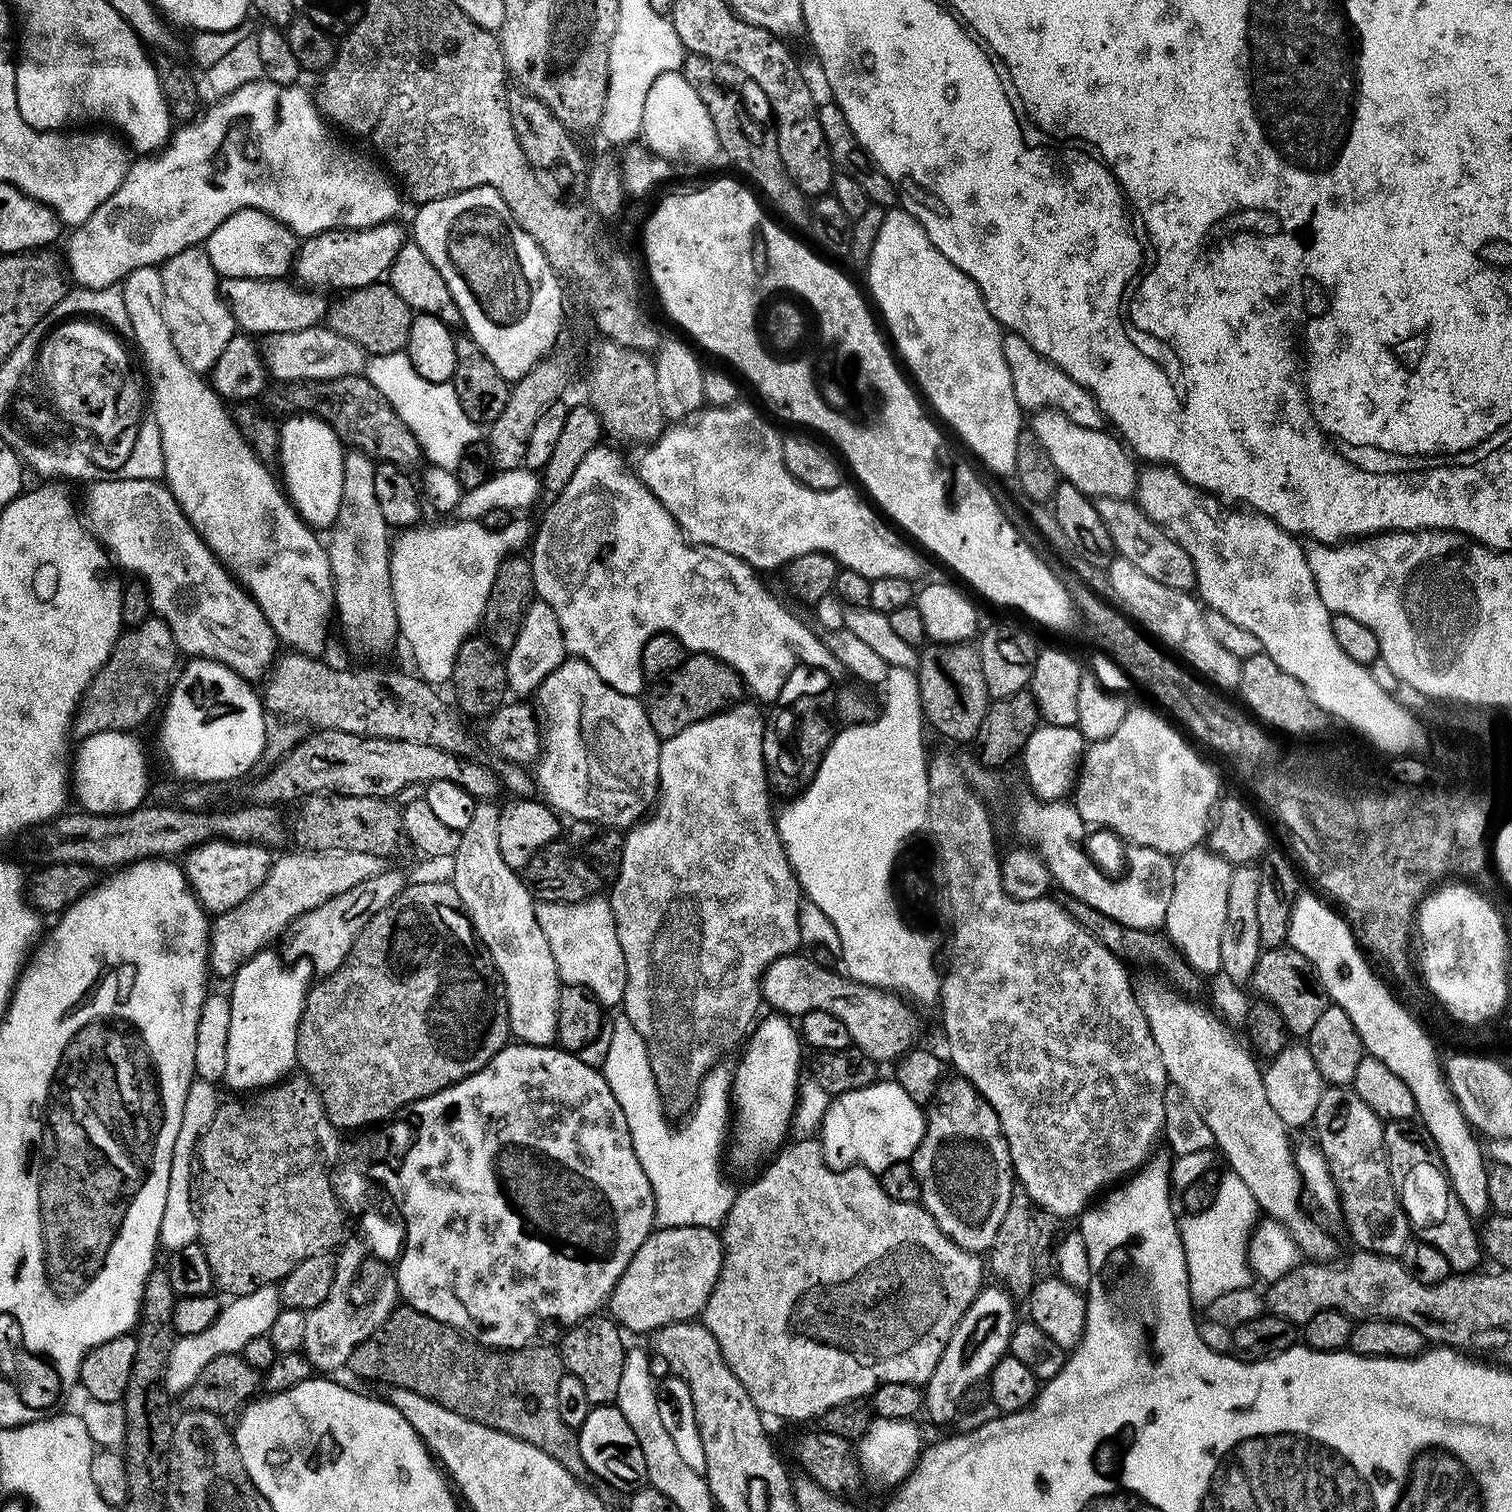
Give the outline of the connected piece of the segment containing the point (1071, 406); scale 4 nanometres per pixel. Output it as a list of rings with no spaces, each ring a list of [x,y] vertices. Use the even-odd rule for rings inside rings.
[[[1008,332],[1004,338],[1004,353],[1006,354],[1006,362],[1010,366],[1010,378],[1014,382],[1014,398],[1020,403],[1021,409],[1057,408],[1059,412],[1066,414],[1066,418],[1070,418],[1070,422],[1074,422],[1078,426],[1086,426],[1087,428],[1101,427],[1100,407],[1095,398],[1074,378],[1070,378],[1070,374],[1066,374],[1057,364],[1052,364],[1042,354],[1038,354],[1034,350],[1034,346],[1030,346],[1030,342],[1026,342],[1026,338],[1022,338],[1017,332]]]

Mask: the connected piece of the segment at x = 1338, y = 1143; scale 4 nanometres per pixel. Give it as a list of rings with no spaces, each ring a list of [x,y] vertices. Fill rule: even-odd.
[[[1328,1086],[1318,1100],[1315,1118],[1316,1144],[1327,1160],[1335,1182],[1338,1208],[1359,1251],[1399,1257],[1410,1239],[1409,1222],[1390,1178],[1386,1162],[1384,1124],[1356,1092],[1346,1086]]]

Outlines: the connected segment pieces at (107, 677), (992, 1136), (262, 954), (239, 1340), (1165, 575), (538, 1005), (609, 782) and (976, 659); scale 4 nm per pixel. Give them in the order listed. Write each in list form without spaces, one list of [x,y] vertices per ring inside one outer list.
[[[155,614],[149,615],[142,623],[133,624],[127,630],[121,631],[110,658],[96,671],[96,677],[84,691],[84,699],[76,709],[75,735],[83,738],[95,732],[136,730],[136,727],[155,710],[156,703],[157,708],[161,703],[162,696],[156,691],[164,683],[169,683],[177,667],[176,656],[178,657],[178,649],[174,634],[168,623]]]
[[[956,1078],[953,1084],[947,1084],[936,1089],[934,1106],[926,1112],[924,1137],[910,1163],[916,1181],[920,1183],[919,1203],[924,1205],[934,1222],[938,1222],[940,1229],[958,1246],[968,1252],[984,1254],[994,1242],[994,1234],[998,1234],[998,1225],[1006,1215],[1006,1206],[1010,1206],[1014,1187],[1012,1159],[1002,1122],[998,1122],[994,1106],[990,1106],[990,1102],[980,1096],[976,1087],[963,1078]]]
[[[260,950],[249,956],[231,977],[232,1009],[224,1084],[244,1088],[240,1090],[259,1090],[283,1081],[297,1067],[296,1031],[304,1013],[304,997],[314,976],[307,963],[299,963],[291,968],[274,953]]]
[[[270,1284],[245,1296],[229,1299],[221,1307],[218,1318],[214,1318],[214,1322],[206,1326],[206,1330],[202,1330],[200,1334],[190,1334],[177,1339],[174,1350],[170,1350],[163,1391],[169,1394],[175,1392],[183,1394],[198,1378],[202,1369],[210,1362],[214,1362],[214,1358],[231,1352],[243,1353],[246,1342],[250,1342],[250,1338],[268,1335],[270,1326],[274,1326],[274,1318],[278,1318],[281,1307],[280,1289]]]
[[[1101,496],[1095,501],[1095,506],[1096,513],[1110,530],[1115,551],[1123,559],[1134,562],[1134,566],[1138,566],[1142,574],[1150,574],[1150,578],[1154,578],[1154,582],[1162,582],[1162,586],[1170,586],[1183,592],[1195,589],[1196,567],[1190,554],[1182,550],[1177,540],[1165,534],[1160,525],[1149,520],[1131,499],[1119,500]]]
[[[488,798],[481,799],[474,810],[474,818],[470,818],[470,826],[466,826],[466,830],[460,833],[460,845],[455,856],[450,860],[452,864],[450,883],[456,887],[459,903],[472,922],[483,951],[491,956],[496,972],[500,976],[504,1001],[508,1003],[508,1026],[511,1035],[517,1041],[526,1044],[552,1046],[557,1043],[556,1022],[562,981],[556,969],[554,954],[550,954],[550,942],[546,942],[546,934],[542,934],[542,926],[538,926],[534,897],[518,875],[517,869],[506,864],[498,848],[498,820],[501,805],[492,803],[496,802]]]
[[[573,656],[566,658],[540,683],[534,698],[544,710],[542,749],[536,772],[534,768],[534,780],[545,801],[561,815],[600,822],[605,827],[637,823],[655,801],[660,783],[658,758],[662,740],[654,726],[650,726],[647,707],[637,697],[614,690],[586,661]]]
[[[927,643],[917,657],[916,677],[925,721],[954,742],[973,742],[981,735],[990,697],[979,649],[971,643]]]

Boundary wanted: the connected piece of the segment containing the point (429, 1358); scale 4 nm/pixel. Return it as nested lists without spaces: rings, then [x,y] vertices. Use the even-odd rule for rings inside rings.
[[[398,1306],[389,1314],[386,1322],[382,1322],[382,1326],[378,1326],[378,1330],[374,1330],[374,1334],[362,1341],[354,1354],[350,1354],[346,1368],[364,1380],[372,1380],[377,1376],[384,1384],[414,1390],[414,1394],[422,1394],[446,1406],[446,1410],[454,1410],[454,1414],[462,1414],[494,1430],[518,1434],[520,1439],[553,1456],[575,1480],[587,1486],[609,1509],[623,1509],[626,1504],[625,1493],[593,1474],[590,1466],[586,1466],[586,1458],[582,1458],[577,1429],[562,1422],[562,1417],[558,1414],[558,1382],[566,1374],[566,1369],[561,1353],[557,1349],[555,1352],[548,1344],[540,1343],[532,1342],[522,1348],[507,1350],[489,1348],[465,1336],[457,1328],[451,1328],[450,1325],[438,1322],[413,1308]]]

